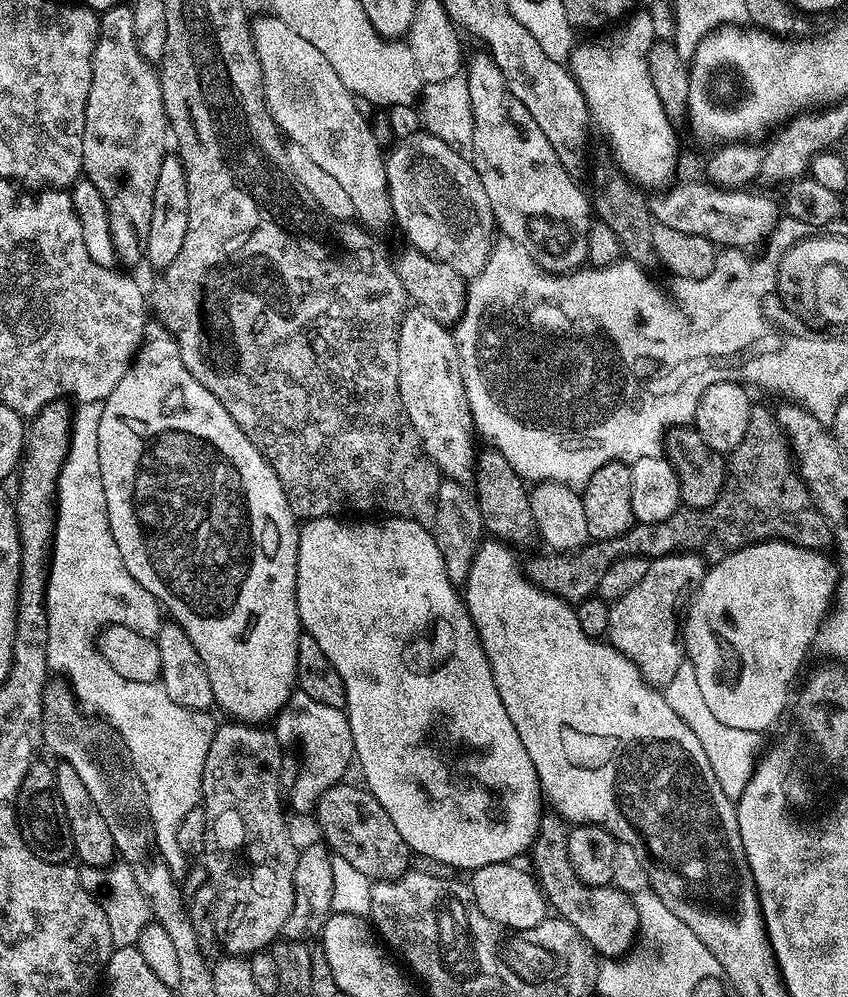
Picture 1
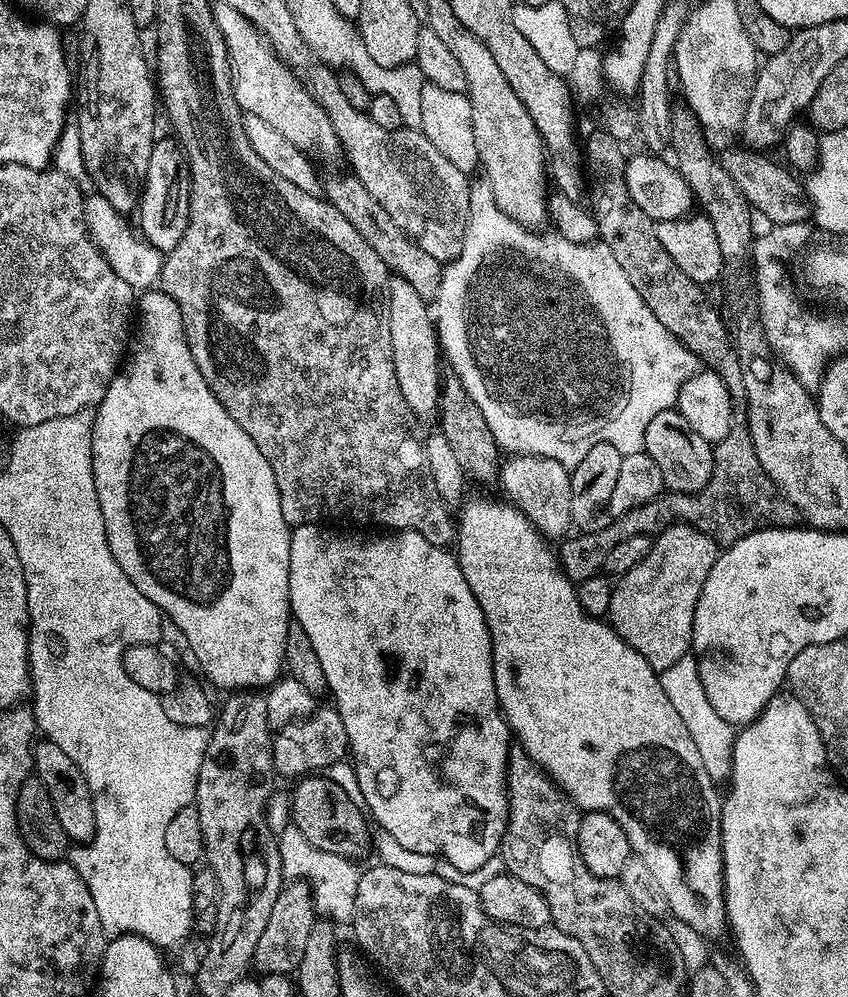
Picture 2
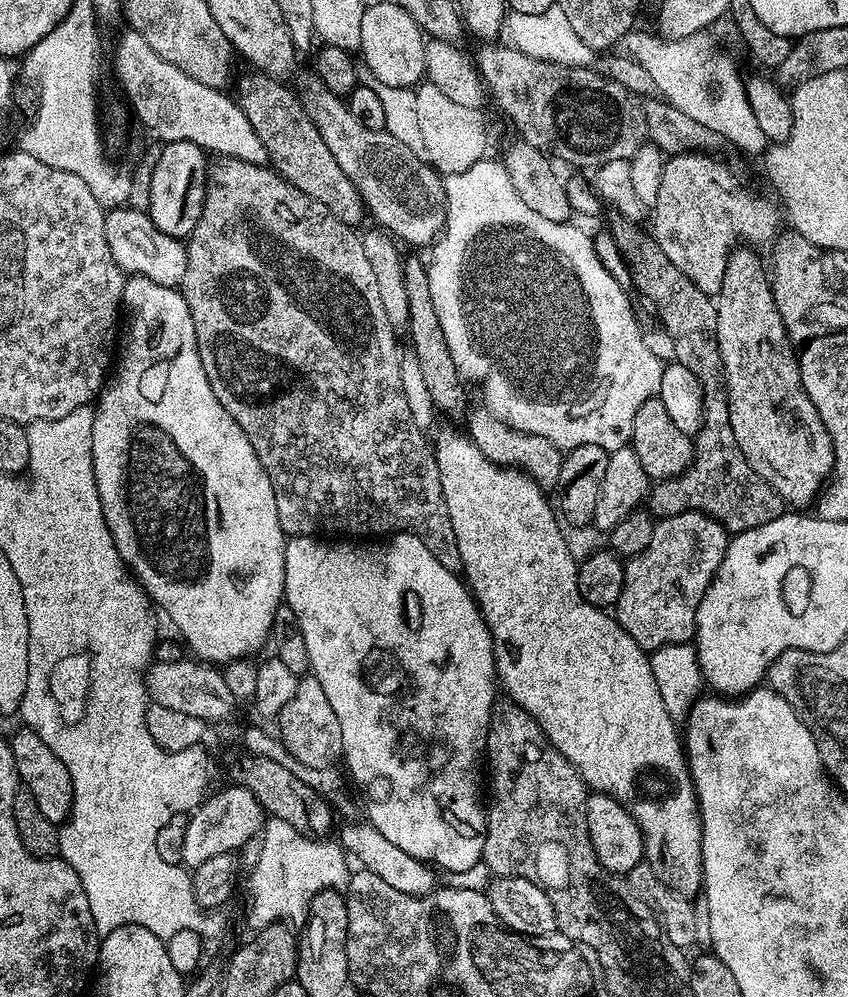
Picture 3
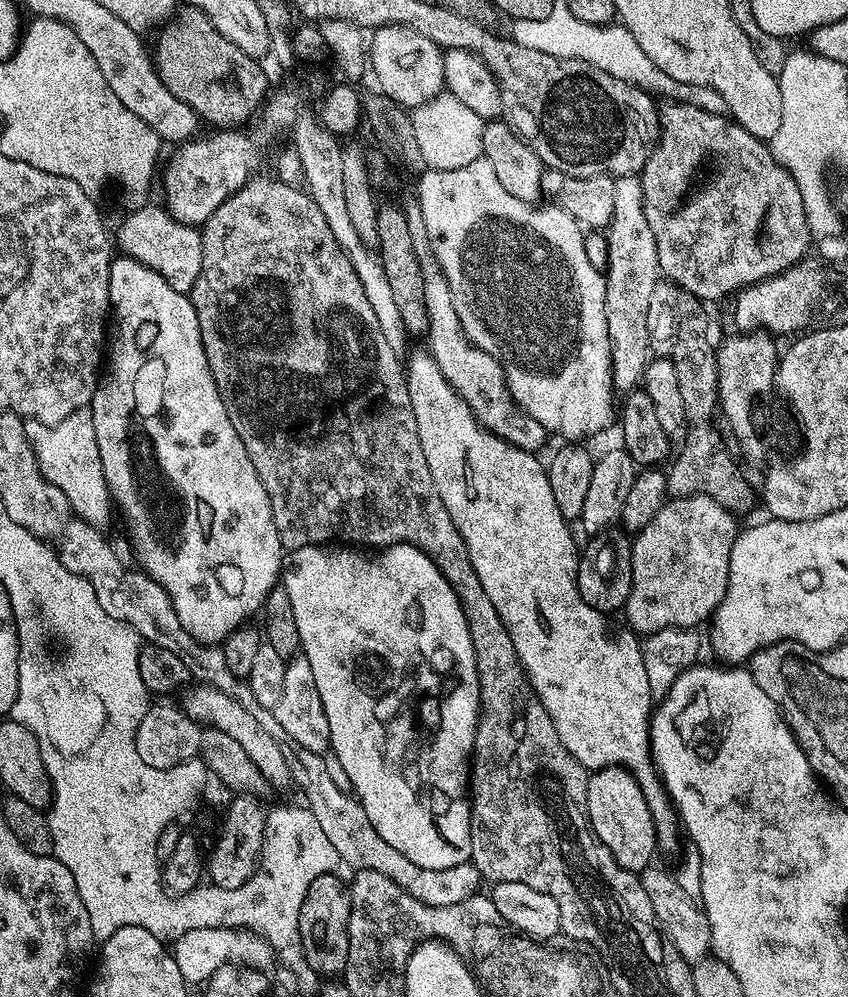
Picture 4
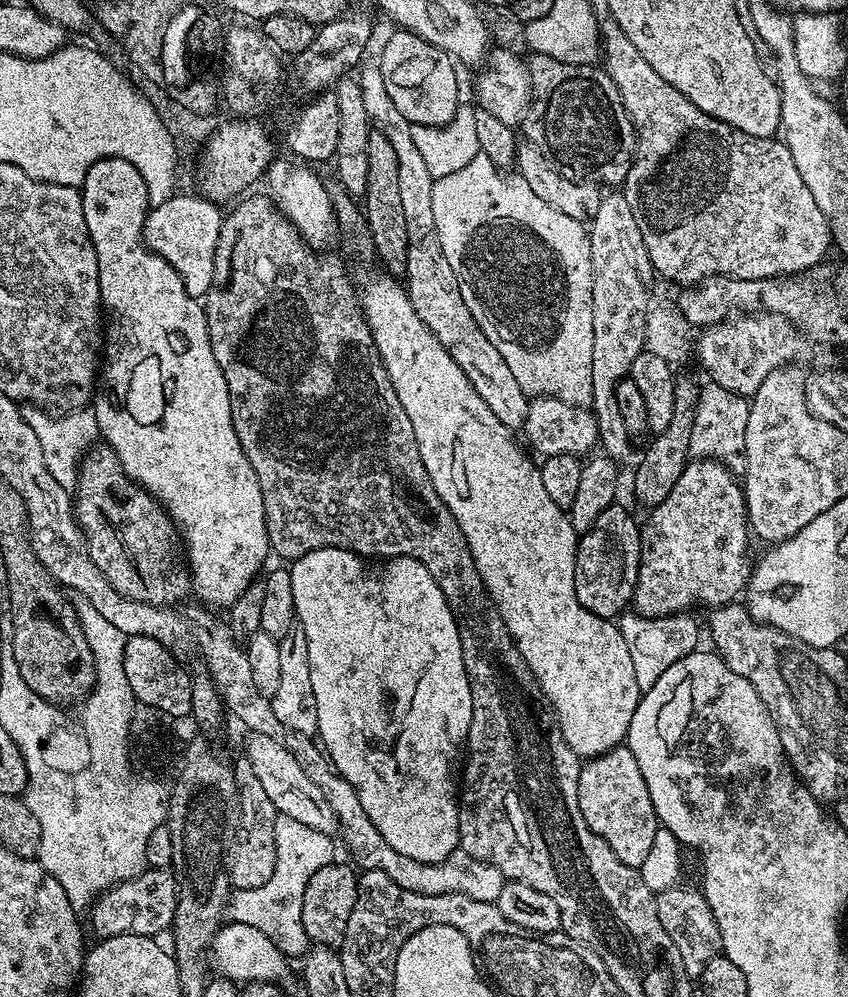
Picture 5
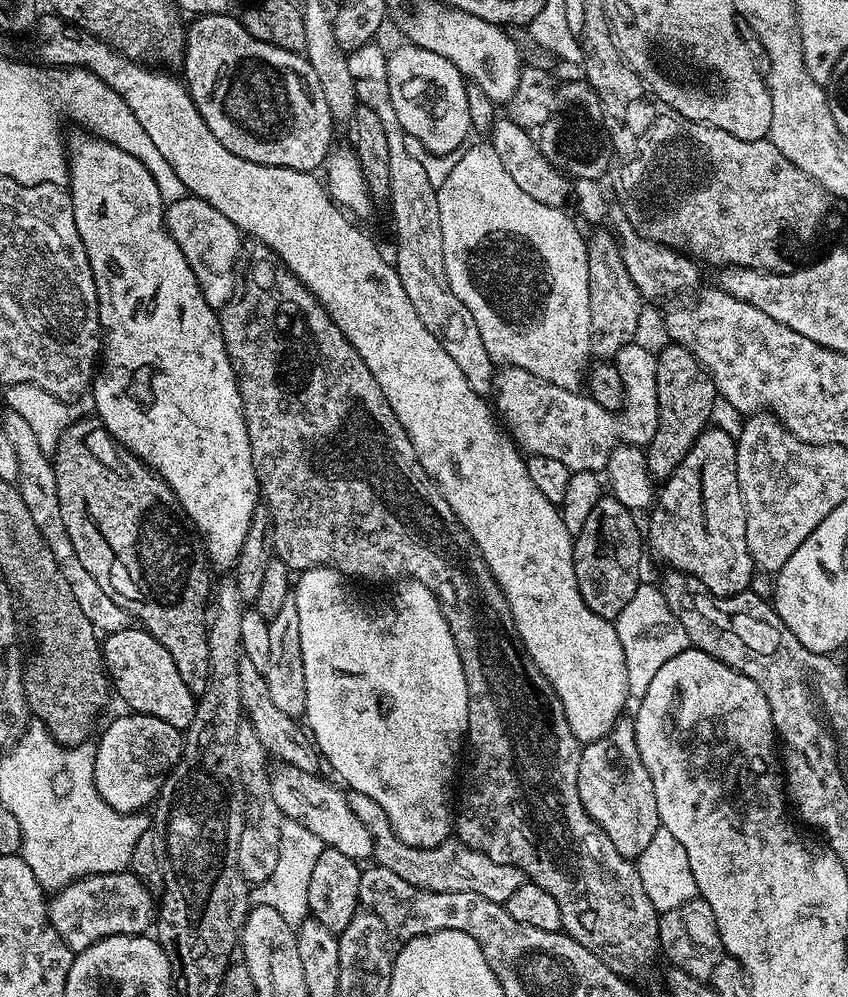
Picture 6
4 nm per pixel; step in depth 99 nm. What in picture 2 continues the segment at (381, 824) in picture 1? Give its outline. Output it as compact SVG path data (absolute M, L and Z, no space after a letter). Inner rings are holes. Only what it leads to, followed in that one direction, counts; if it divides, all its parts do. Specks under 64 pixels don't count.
M308 774L295 781L296 789L293 790L292 796L290 795L291 823L298 830L302 830L302 838L306 838L306 842L310 842L310 846L318 850L349 858L366 855L372 836L368 833L369 821L361 805L354 796L352 801L351 794L342 785L320 775Z

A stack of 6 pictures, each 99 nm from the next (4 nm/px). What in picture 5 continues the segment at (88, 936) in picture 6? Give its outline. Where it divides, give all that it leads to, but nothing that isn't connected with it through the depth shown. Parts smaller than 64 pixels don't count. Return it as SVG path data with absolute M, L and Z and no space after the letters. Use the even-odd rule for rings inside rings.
M148 868L134 878L108 888L90 908L92 928L97 937L120 936L122 933L153 938L162 935L160 933L165 933L176 917L179 883L177 875L169 868Z

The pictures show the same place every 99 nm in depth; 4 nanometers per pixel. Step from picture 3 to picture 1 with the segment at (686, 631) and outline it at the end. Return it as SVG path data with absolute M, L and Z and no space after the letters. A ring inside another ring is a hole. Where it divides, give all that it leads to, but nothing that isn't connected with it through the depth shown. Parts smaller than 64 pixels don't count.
M672 552L669 556L657 556L651 561L649 570L630 590L611 601L608 610L607 643L612 644L638 668L647 684L663 686L674 678L678 666L686 662L686 653L682 643L682 620L676 611L685 603L684 591L700 584L706 571L706 561L695 552Z

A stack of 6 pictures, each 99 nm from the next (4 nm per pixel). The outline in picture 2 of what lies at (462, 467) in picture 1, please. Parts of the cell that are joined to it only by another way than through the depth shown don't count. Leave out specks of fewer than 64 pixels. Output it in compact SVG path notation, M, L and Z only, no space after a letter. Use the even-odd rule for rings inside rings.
M393 275L386 289L386 315L394 354L394 374L398 378L402 398L406 398L406 406L413 417L428 416L431 412L433 415L440 407L442 349L429 301L423 300L410 282Z

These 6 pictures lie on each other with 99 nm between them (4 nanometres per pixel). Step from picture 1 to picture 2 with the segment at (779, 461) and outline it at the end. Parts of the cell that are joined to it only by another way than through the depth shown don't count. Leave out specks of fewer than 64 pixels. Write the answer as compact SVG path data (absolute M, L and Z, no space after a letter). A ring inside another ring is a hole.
M733 423L730 434L720 441L712 449L714 458L714 470L710 482L697 492L669 492L656 496L650 502L630 510L624 516L613 518L610 523L602 530L597 532L580 532L572 534L563 541L564 544L558 548L558 559L561 568L568 575L569 580L579 582L597 575L604 568L606 558L610 555L610 550L614 546L625 540L625 538L634 538L635 536L651 536L653 538L665 532L672 524L693 524L700 532L705 532L707 536L715 539L717 545L727 546L754 534L759 528L795 528L798 524L798 513L796 508L784 495L779 488L773 484L772 479L766 474L758 460L758 454L754 452L752 439L748 433L747 427L743 423Z

